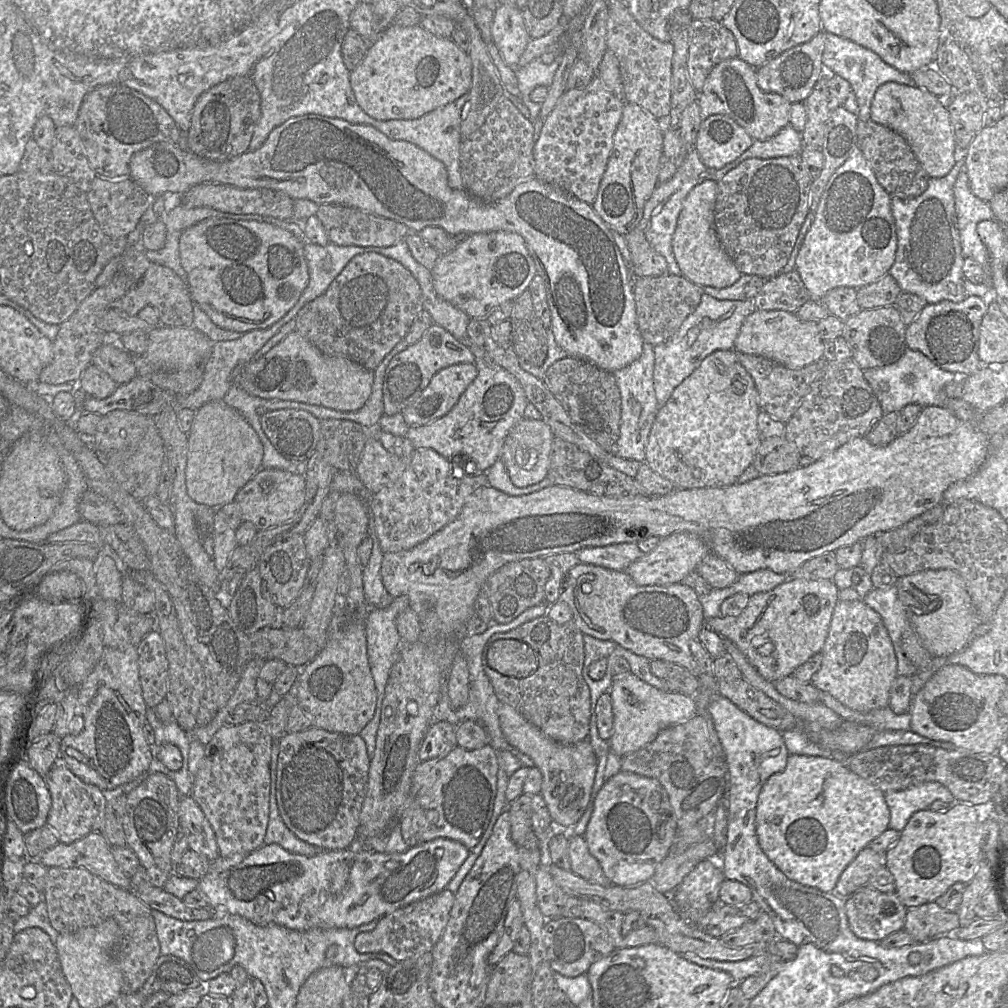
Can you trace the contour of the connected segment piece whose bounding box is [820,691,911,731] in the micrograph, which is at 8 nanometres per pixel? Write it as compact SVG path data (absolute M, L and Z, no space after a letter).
M820 691L820 702L833 710L843 720L870 726L877 731L899 731L910 729L911 713L894 713L889 706L860 713L852 710L827 692Z

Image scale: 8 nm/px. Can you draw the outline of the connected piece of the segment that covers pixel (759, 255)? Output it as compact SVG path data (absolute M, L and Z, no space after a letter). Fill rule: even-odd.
M801 155L750 158L717 182L716 233L742 274L768 280L782 273L809 212L812 182Z

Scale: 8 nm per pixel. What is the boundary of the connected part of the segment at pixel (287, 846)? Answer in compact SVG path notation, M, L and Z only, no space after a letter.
M275 776L275 786L272 786L270 790L269 822L264 844L268 845L276 843L289 852L307 857L315 856L321 851L324 851L297 838L284 824L277 805L276 780L277 777Z

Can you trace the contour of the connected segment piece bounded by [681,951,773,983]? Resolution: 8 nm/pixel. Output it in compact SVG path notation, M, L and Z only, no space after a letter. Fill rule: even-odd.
M692 952L681 955L688 962L701 967L724 971L730 974L735 983L760 973L773 958L768 952L761 952L748 959L737 962L721 962L713 959L703 959Z

